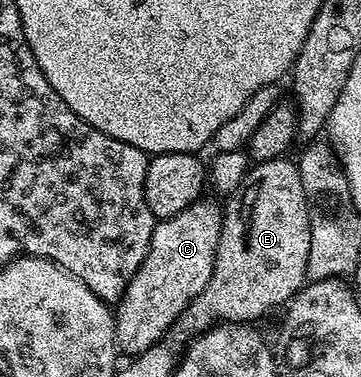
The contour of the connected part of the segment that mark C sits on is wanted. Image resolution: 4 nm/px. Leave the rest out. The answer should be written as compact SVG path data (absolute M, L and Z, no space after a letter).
M198 198L195 202L191 202L191 206L187 206L187 210L179 210L179 214L154 223L147 254L135 278L131 280L127 290L115 305L117 342L120 351L124 355L126 352L126 357L132 358L140 352L146 352L151 345L165 339L169 327L185 313L185 307L199 294L203 294L207 282L211 282L211 274L215 270L215 254L219 246L223 208L216 199L213 199L214 201L205 199Z

